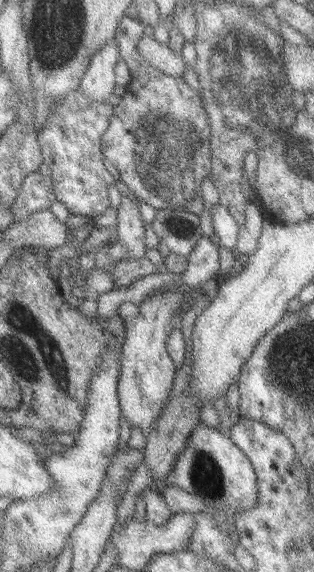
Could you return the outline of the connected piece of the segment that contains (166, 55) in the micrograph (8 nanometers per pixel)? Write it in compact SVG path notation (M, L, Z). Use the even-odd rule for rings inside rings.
M146 35L139 39L137 48L139 56L152 68L161 70L171 77L182 77L186 62L181 53Z

